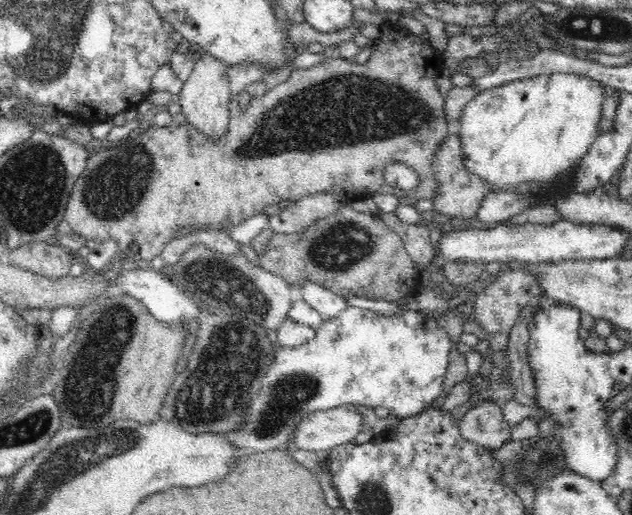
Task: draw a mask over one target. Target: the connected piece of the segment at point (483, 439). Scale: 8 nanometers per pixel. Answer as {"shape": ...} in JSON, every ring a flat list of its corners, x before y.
{"shape":[[493,401,470,408,459,423,462,437,476,445,498,449,511,440,510,425,504,419,501,406]]}

